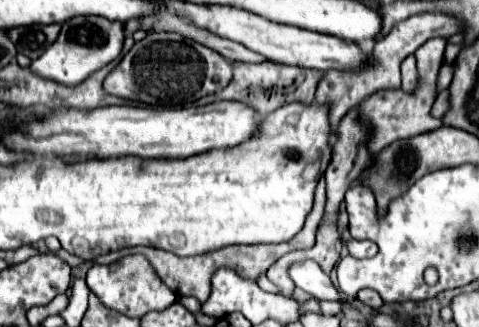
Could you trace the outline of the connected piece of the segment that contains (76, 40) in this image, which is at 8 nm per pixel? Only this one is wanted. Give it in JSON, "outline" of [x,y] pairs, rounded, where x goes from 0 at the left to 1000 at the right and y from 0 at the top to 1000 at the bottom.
{"outline":[[[196,49],[146,55],[129,73],[129,92],[117,128],[84,177],[67,183],[63,214],[79,239],[109,245],[150,269],[171,257],[188,226],[217,208],[238,177],[246,177],[255,153],[255,122],[259,122],[259,92],[255,92],[255,73],[246,67],[230,67],[221,55],[196,55]]]}

